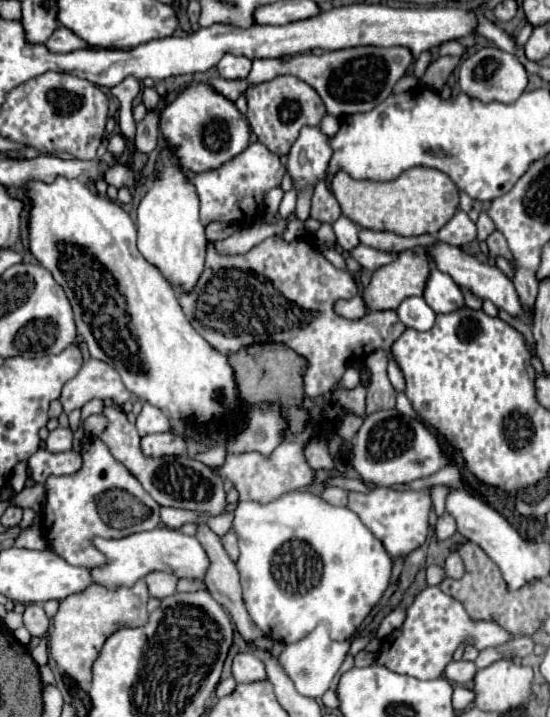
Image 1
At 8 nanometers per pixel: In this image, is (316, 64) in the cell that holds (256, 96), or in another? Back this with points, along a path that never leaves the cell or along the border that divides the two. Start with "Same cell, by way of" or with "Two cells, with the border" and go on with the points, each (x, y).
Two cells, with the border (245, 94), (249, 87), (272, 81), (275, 77), (281, 75), (294, 75), (317, 91), (317, 95), (323, 100), (326, 114)

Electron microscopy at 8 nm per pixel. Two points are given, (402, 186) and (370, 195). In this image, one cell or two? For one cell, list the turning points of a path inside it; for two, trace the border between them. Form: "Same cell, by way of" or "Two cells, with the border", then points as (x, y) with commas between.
Same cell, by way of (384, 189)

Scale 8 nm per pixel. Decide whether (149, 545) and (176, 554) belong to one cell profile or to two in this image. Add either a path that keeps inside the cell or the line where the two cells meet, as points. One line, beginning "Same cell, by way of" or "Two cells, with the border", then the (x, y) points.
Same cell, by way of (164, 548)

